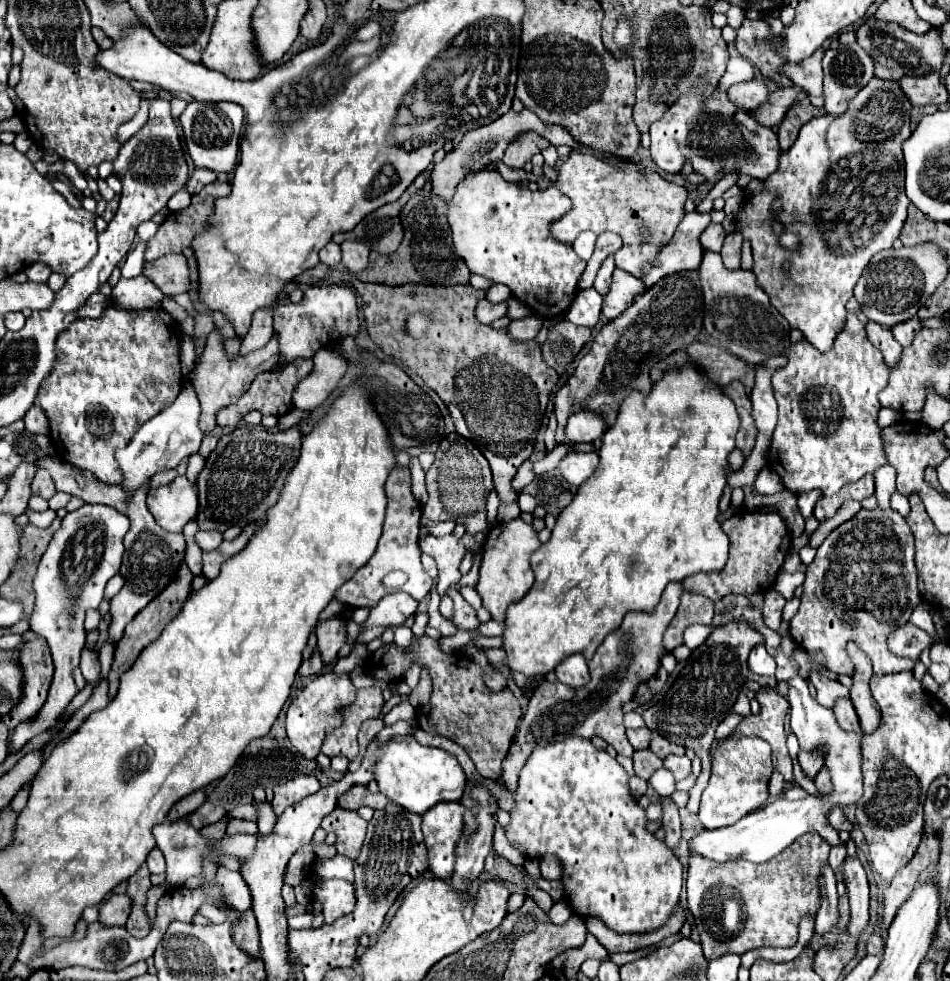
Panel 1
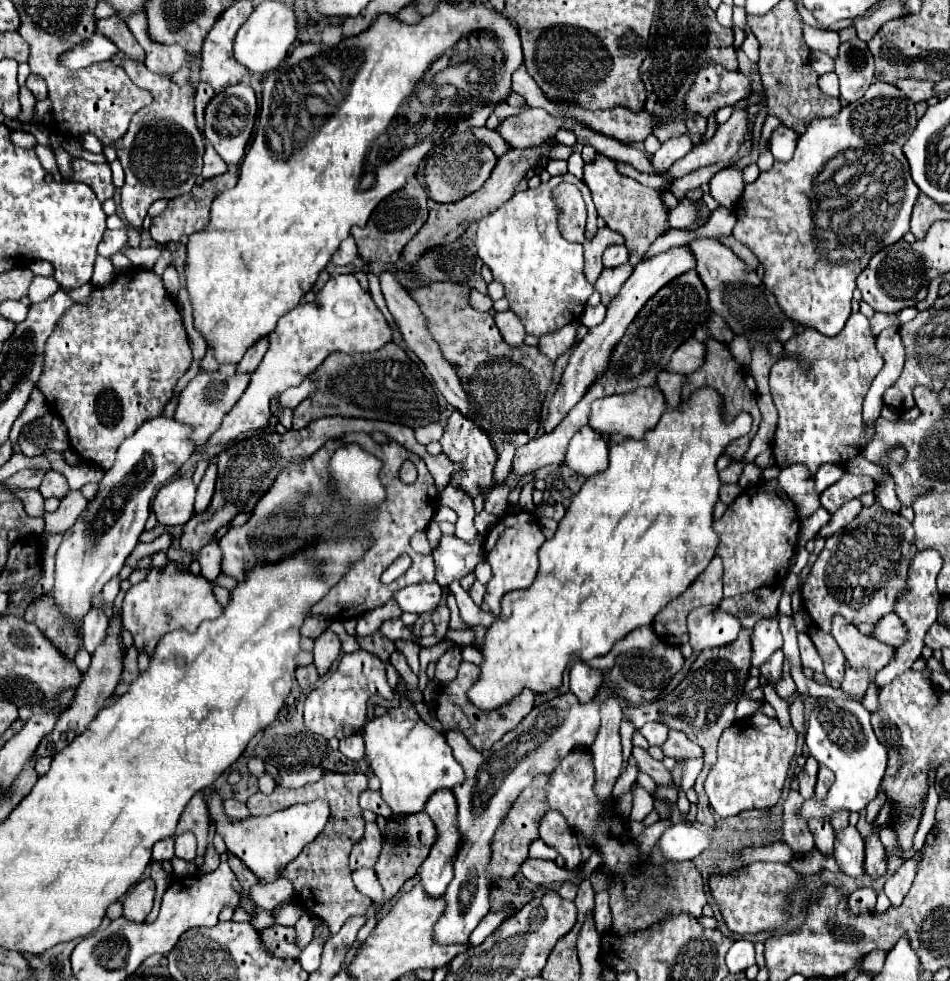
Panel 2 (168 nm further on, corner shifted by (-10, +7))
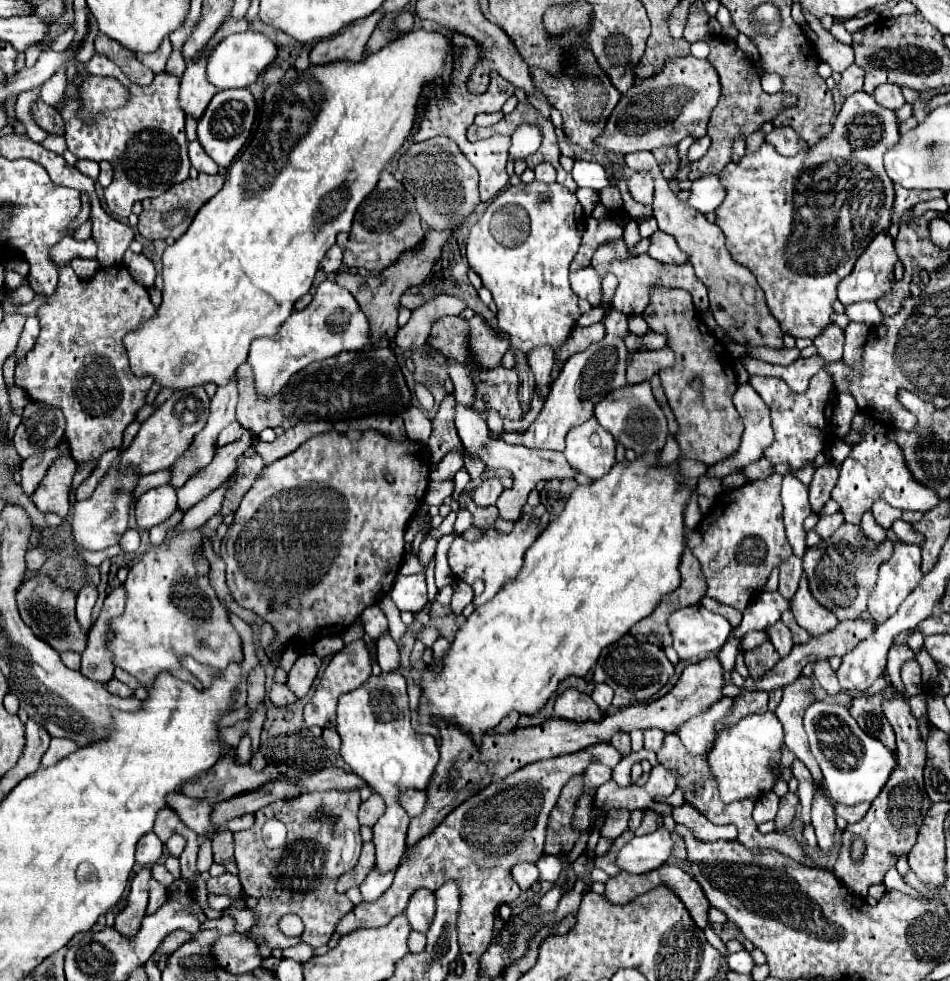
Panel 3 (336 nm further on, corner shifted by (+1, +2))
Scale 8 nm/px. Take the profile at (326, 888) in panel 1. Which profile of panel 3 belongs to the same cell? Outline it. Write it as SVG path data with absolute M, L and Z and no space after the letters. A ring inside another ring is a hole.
M330 791L330 793L304 793L302 797L294 801L276 801L268 807L262 807L258 813L254 813L256 821L250 829L234 833L234 843L236 843L236 865L240 871L240 883L242 889L248 897L258 899L258 905L252 909L258 913L260 921L252 929L252 939L260 947L262 957L270 957L274 947L286 949L298 943L306 943L310 947L320 947L328 945L336 923L340 917L344 917L354 905L346 895L336 893L336 881L342 873L350 871L358 863L360 847L362 847L362 837L360 837L360 823L358 823L358 807L360 807L360 793L346 791ZM314 813L328 813L328 817L316 819ZM294 913L302 917L304 923L304 933L300 937L286 937L278 929L278 921L286 915Z

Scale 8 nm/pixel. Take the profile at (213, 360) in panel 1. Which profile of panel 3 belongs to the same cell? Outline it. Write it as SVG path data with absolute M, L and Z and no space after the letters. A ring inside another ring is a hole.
M190 387L190 389L176 391L142 423L132 445L122 453L120 463L126 467L136 465L142 475L174 465L174 461L182 457L182 453L190 447L190 441L194 441L194 435L204 429L208 421L208 411L210 411L210 397L204 391L204 387Z

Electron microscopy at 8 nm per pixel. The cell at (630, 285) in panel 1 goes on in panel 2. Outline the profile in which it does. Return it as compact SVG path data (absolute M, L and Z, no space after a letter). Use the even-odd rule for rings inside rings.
M629 262L615 266L615 268L603 268L603 272L599 274L595 282L595 290L601 294L601 302L605 306L609 304L613 296L617 296L617 292L625 284L625 280L631 276L631 272L633 272L633 266Z

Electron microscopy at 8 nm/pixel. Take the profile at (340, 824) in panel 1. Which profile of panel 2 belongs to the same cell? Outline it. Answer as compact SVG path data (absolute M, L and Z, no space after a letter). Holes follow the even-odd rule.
M375 822L365 824L365 840L361 840L361 844L357 844L357 848L353 848L351 852L351 862L349 866L361 868L361 866L375 866L377 858L381 854L381 832L377 828Z

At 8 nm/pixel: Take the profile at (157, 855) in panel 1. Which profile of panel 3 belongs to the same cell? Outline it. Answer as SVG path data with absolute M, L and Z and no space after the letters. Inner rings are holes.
M146 833L146 837L142 837L142 841L138 841L136 863L154 865L162 857L162 849L164 849L162 841L154 833Z

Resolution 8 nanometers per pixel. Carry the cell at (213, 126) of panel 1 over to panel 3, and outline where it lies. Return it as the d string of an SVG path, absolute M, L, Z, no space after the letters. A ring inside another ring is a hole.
M226 89L212 97L210 105L206 107L206 113L202 113L198 121L198 141L208 153L210 159L214 159L220 167L230 167L242 145L246 143L252 123L256 117L256 103L248 89Z

